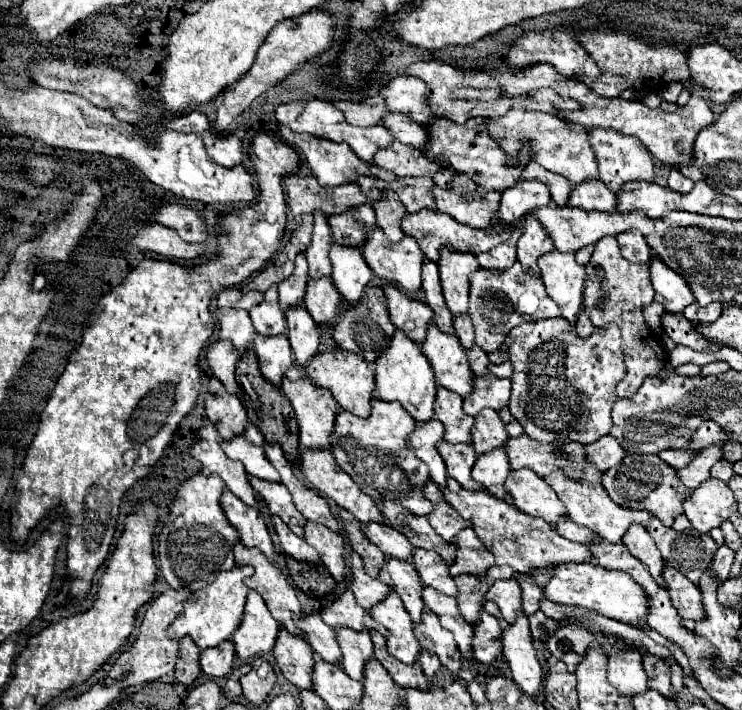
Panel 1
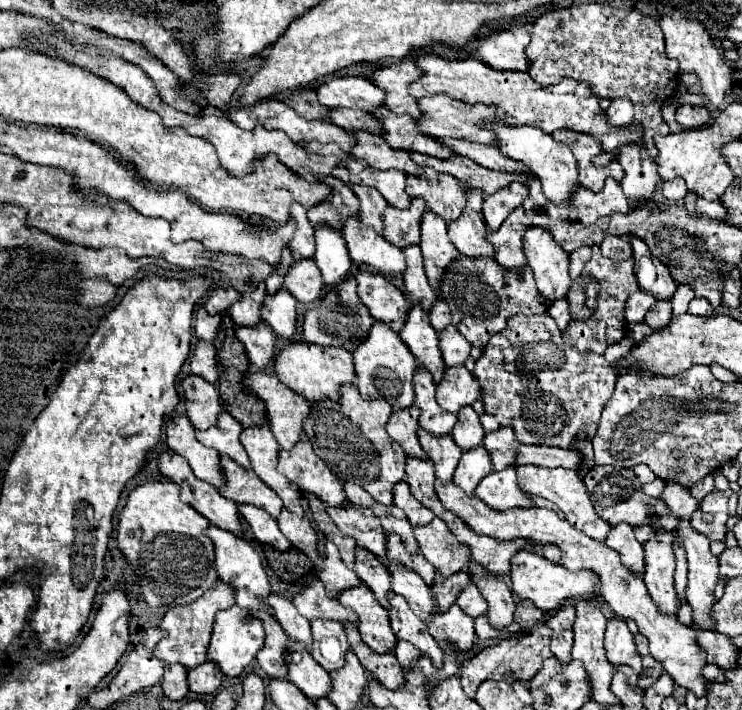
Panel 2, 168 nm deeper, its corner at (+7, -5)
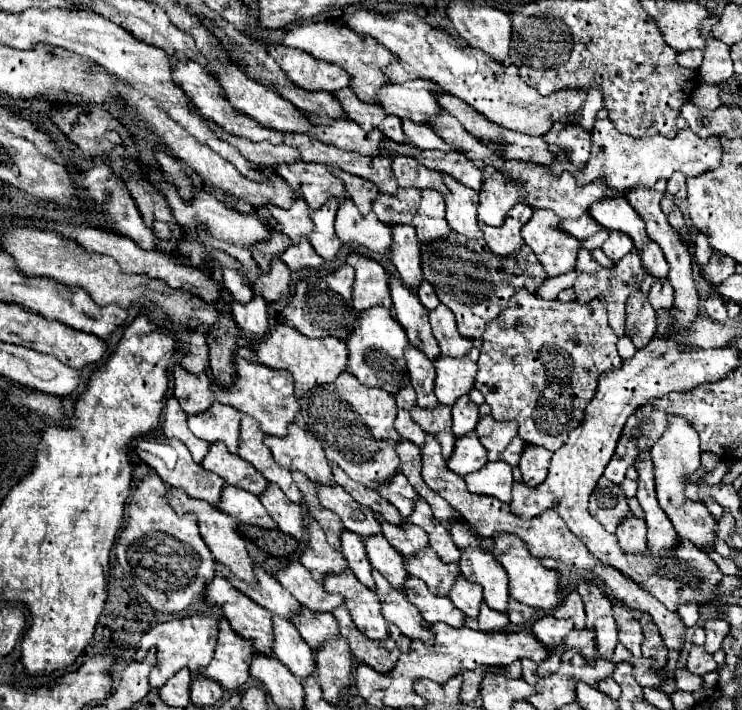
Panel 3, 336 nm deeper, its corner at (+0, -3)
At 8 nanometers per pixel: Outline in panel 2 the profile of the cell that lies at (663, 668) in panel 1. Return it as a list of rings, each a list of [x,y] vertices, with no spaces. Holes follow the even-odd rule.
[[[635,635],[635,643],[637,643],[637,649],[639,649],[641,659],[643,659],[643,673],[641,673],[641,681],[639,683],[641,683],[643,689],[647,689],[647,687],[651,687],[659,679],[659,675],[663,673],[663,665],[657,659],[651,657],[651,653],[647,649],[645,637]]]

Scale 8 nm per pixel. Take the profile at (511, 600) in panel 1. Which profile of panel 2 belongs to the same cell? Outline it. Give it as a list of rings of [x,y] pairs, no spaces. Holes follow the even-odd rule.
[[[469,583],[457,597],[457,605],[461,607],[463,613],[467,613],[469,617],[477,617],[487,613],[487,601],[483,599],[483,595],[477,591],[477,587],[473,583]]]

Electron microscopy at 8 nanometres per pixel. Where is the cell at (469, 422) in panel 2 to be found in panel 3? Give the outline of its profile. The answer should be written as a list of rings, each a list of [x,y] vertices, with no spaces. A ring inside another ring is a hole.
[[[468,395],[464,399],[458,399],[452,407],[452,431],[456,437],[464,437],[466,433],[472,433],[476,429],[476,423],[480,421],[478,405],[470,401]]]

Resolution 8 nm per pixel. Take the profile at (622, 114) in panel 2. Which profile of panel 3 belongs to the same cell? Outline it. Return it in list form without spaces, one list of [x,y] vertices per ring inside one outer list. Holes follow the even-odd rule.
[[[610,119],[596,121],[596,127],[592,129],[592,155],[590,155],[584,171],[576,171],[576,167],[572,167],[564,159],[564,151],[556,151],[556,147],[550,147],[550,151],[554,151],[558,155],[558,161],[550,165],[550,171],[554,175],[560,175],[562,171],[572,171],[572,175],[576,175],[578,183],[584,183],[584,185],[598,177],[604,177],[608,187],[616,189],[616,191],[626,191],[626,189],[640,187],[640,185],[650,187],[658,179],[672,177],[672,173],[676,173],[676,171],[684,173],[686,177],[698,177],[706,171],[720,167],[720,163],[722,163],[720,135],[702,139],[696,133],[692,133],[692,129],[682,129],[672,139],[668,139],[664,135],[634,139],[630,135],[620,133]]]

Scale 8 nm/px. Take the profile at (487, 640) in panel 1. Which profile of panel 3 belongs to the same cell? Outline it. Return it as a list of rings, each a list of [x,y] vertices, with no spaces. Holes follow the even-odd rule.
[[[412,577],[412,583],[408,583],[408,601],[412,601],[418,611],[422,613],[424,621],[428,625],[434,625],[434,623],[446,623],[450,627],[462,627],[464,625],[464,619],[466,615],[460,613],[454,603],[448,599],[448,597],[436,597],[428,591],[426,583]]]

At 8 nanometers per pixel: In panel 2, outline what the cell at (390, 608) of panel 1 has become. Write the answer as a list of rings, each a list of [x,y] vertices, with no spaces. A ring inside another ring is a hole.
[[[357,585],[339,595],[339,603],[357,613],[357,625],[361,639],[377,653],[389,653],[395,649],[397,637],[393,635],[387,611],[373,599],[373,593],[365,585]]]

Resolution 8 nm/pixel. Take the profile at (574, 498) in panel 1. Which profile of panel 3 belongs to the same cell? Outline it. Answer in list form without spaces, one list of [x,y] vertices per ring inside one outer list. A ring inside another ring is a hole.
[[[532,445],[526,447],[526,451],[520,459],[520,465],[518,465],[526,485],[534,487],[546,479],[552,456],[553,453],[544,447],[532,447]]]

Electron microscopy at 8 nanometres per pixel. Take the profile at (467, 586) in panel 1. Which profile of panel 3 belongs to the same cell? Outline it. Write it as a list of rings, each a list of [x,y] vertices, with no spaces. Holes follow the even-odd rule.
[[[428,547],[428,551],[422,551],[420,555],[414,555],[408,559],[408,571],[412,571],[414,577],[428,583],[428,589],[438,595],[446,597],[452,591],[452,585],[460,577],[458,563],[446,565],[440,561],[440,557]]]

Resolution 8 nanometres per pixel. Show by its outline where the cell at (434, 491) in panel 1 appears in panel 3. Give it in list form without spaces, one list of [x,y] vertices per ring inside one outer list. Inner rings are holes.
[[[400,471],[396,475],[396,479],[388,487],[380,489],[380,495],[384,499],[388,499],[388,503],[392,503],[404,517],[408,517],[412,513],[412,509],[416,505],[416,497],[418,497],[414,487],[408,483],[404,473],[400,473]]]

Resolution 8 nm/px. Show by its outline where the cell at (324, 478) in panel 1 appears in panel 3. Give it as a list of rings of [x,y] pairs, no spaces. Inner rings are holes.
[[[296,423],[288,427],[286,437],[266,437],[264,443],[270,447],[274,461],[286,469],[302,471],[310,481],[318,485],[334,485],[332,469],[320,447],[320,441],[312,433],[304,431]]]

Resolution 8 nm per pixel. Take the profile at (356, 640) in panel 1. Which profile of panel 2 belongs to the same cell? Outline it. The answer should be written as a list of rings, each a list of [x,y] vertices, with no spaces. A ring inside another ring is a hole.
[[[311,621],[313,645],[309,649],[311,657],[319,661],[325,671],[337,671],[345,663],[345,653],[349,643],[343,625],[337,621]]]

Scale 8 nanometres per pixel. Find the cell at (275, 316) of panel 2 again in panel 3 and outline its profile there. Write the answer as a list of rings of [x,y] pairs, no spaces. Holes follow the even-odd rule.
[[[274,259],[270,273],[260,273],[258,281],[252,285],[258,287],[258,293],[268,303],[278,303],[278,301],[286,303],[292,297],[292,277],[288,267],[280,259]]]

